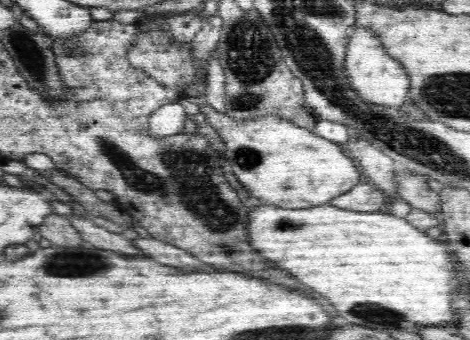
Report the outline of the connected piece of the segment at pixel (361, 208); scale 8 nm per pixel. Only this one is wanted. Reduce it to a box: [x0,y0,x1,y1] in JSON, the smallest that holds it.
[330,183,388,212]

